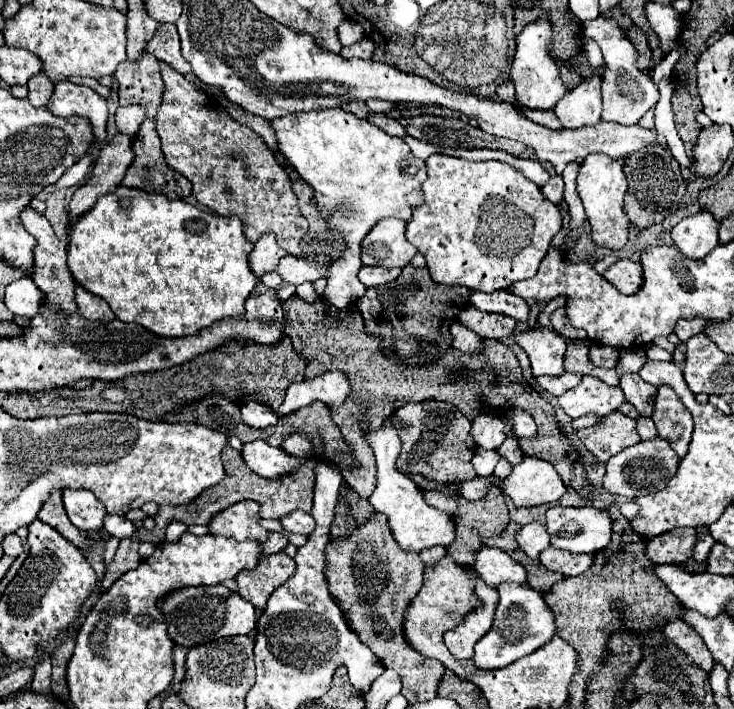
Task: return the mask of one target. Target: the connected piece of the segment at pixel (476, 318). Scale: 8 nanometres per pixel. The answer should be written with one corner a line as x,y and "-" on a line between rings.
469,305
461,311
459,321
469,327
473,333
477,333
483,339
507,339
513,337
515,331
515,319
507,315
497,315
497,313
485,313
479,311
477,307

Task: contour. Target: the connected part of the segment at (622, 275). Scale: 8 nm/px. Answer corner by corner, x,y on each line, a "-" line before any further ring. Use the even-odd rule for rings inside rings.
621,259
611,265
603,275
611,285
615,285
623,295
635,295
643,283
643,267
635,261

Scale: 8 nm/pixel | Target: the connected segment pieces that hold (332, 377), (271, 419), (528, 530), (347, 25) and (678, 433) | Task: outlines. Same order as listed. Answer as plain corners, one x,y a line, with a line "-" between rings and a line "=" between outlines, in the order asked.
325,371
313,379
303,379
287,389
285,399
293,399
293,411
305,407
313,401
323,401
325,405
341,405
351,391
349,377
339,371
=
249,401
247,405
241,407
241,415
243,415
243,421
251,427
257,427
257,429
263,429
263,427
269,427
273,423
277,423
277,419
281,419
281,415
277,415
275,411
263,407
261,403
255,403
255,401
=
529,523
529,525
523,525
521,531
517,533
517,543
527,557
539,559
539,553
545,547
549,547
549,533
547,533
545,525
=
347,19
347,21
343,21
339,25
339,39
341,39
343,45
353,45
353,43
361,41
363,37
365,37
365,33
363,33
363,29
361,29
359,23
=
667,385
657,389
657,401
651,419
657,427
657,435
667,439
679,457
685,457
691,441
693,419
689,411
685,411
681,399
677,399
677,393

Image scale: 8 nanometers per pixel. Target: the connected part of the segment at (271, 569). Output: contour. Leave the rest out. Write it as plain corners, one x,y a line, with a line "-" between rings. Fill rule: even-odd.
285,551
263,555
253,571
241,571
237,575
237,593
261,612
265,609
269,595
277,587
285,585
295,573
295,569
295,561

